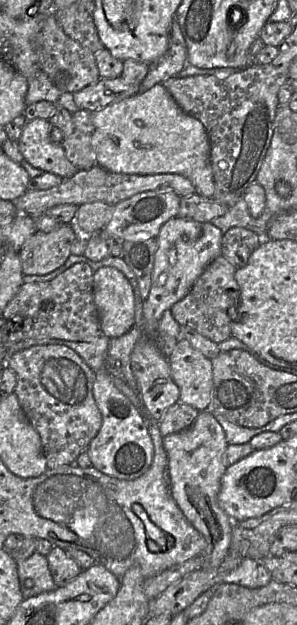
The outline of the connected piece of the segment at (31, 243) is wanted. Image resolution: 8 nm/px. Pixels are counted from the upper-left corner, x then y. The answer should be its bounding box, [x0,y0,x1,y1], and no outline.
[19,223,78,275]

